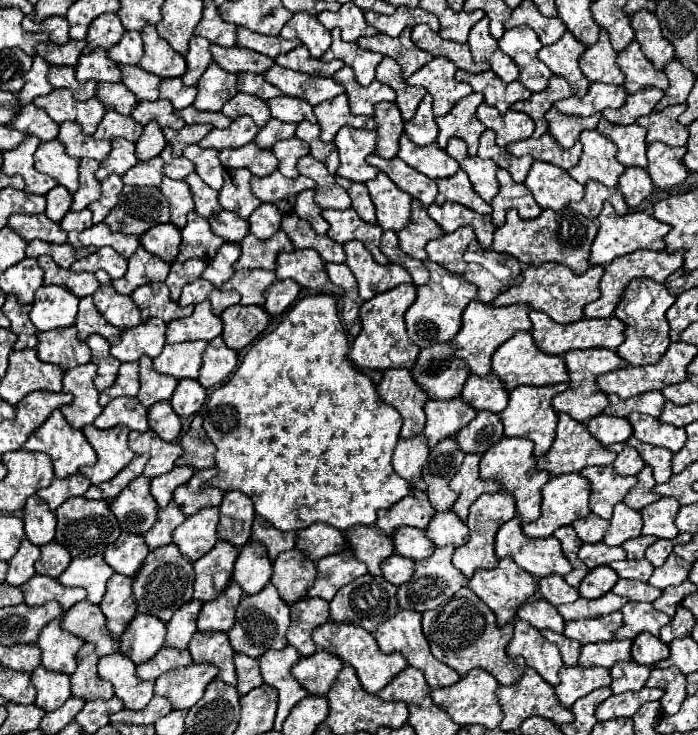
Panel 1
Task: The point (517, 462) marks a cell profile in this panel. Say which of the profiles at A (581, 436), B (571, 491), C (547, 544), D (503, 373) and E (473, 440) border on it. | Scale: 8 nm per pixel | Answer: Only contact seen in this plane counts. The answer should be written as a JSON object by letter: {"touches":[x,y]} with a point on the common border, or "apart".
{"A":{"touches":[541,469]},"B":{"touches":[540,505]},"C":{"touches":[520,520]},"D":"apart","E":{"touches":[492,445]}}

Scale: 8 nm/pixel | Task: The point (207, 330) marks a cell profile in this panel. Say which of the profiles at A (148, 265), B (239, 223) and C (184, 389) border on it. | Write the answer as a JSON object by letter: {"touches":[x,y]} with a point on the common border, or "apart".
{"A":"apart","B":"apart","C":"apart"}

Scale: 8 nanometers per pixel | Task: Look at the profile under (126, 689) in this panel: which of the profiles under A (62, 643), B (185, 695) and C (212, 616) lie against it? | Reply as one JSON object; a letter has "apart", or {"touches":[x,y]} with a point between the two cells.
{"A":"apart","B":{"touches":[153,688]},"C":"apart"}

